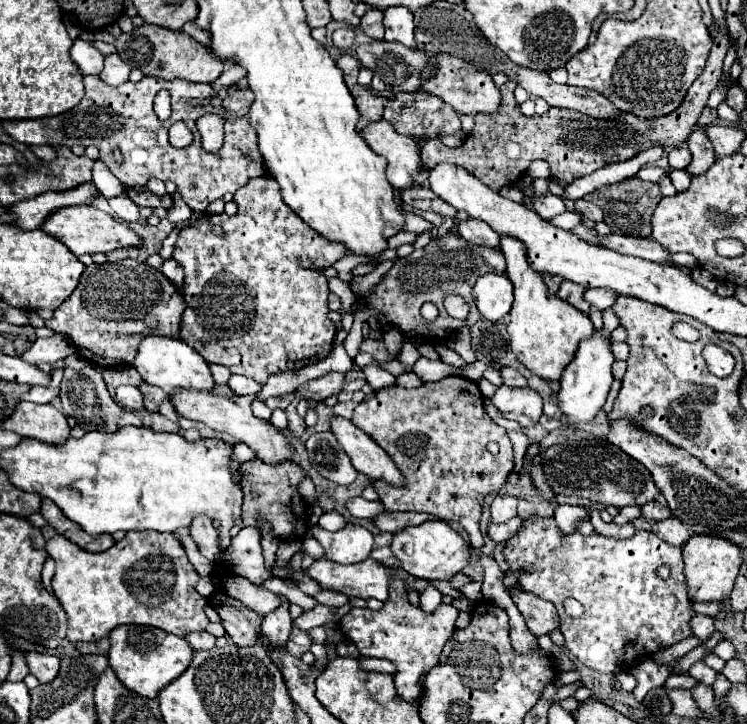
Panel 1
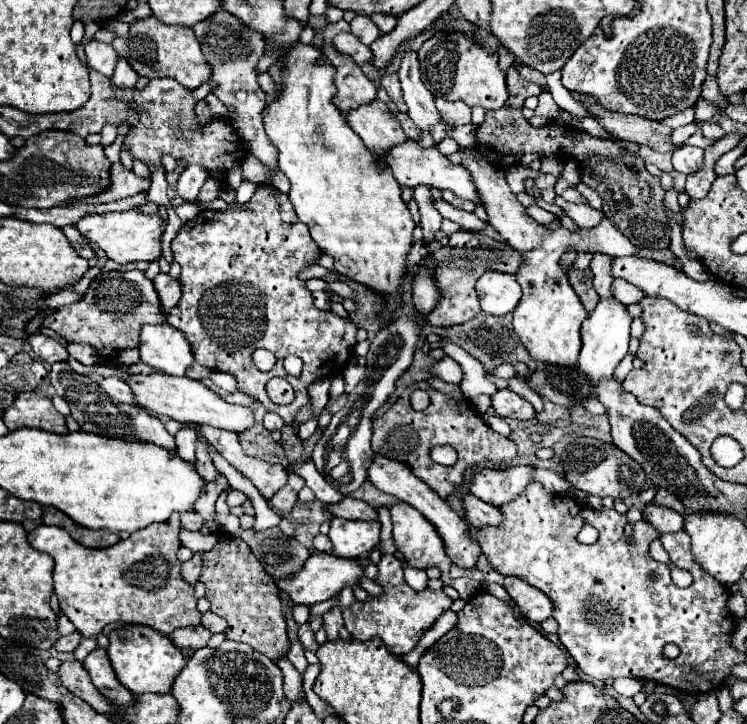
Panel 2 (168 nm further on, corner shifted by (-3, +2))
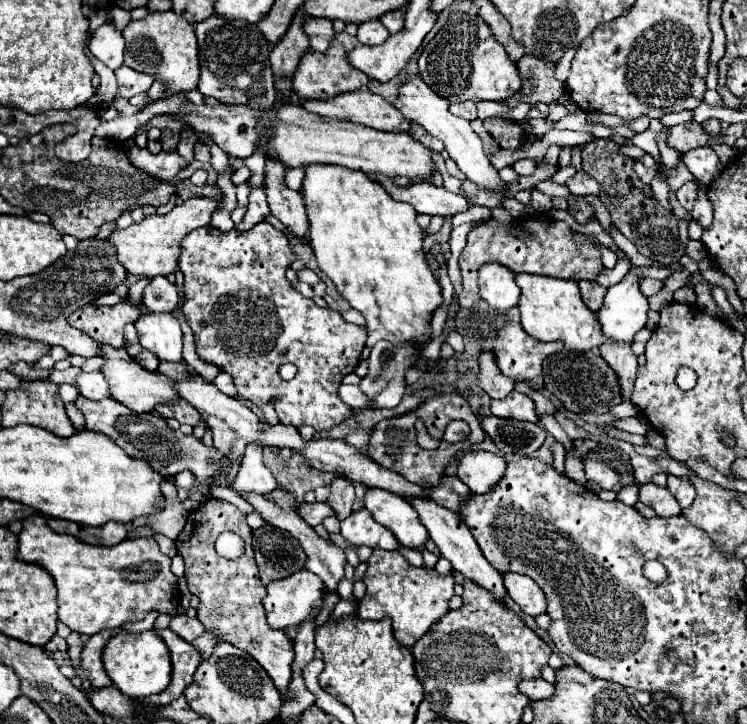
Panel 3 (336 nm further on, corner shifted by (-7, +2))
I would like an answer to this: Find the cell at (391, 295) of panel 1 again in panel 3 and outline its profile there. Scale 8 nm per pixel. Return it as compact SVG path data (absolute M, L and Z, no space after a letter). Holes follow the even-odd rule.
M547 214L537 218L527 218L523 222L519 220L517 228L525 228L527 232L531 232L531 236L527 240L519 240L513 234L509 234L507 226L501 226L495 220L487 220L483 226L473 228L469 232L467 246L459 258L461 276L463 276L463 292L459 294L461 308L473 308L481 300L477 276L479 276L479 268L487 262L499 262L515 274L529 272L529 274L543 274L543 276L569 278L569 280L583 280L583 278L595 280L599 270L603 268L601 254L595 246L575 244L569 234L569 226L559 220L551 220Z

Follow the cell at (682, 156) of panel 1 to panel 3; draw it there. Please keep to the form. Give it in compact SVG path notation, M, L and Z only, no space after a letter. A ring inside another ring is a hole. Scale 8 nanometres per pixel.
M693 148L681 156L683 164L689 168L689 172L695 176L695 182L701 186L709 186L723 170L723 164L719 162L717 154L709 148Z

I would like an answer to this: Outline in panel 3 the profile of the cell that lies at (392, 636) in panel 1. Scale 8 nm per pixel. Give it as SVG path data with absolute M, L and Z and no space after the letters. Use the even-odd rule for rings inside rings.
M373 550L367 572L363 578L367 592L357 602L359 620L383 620L391 618L393 636L405 648L413 648L417 640L449 612L449 600L453 596L453 576L439 576L435 570L423 570L411 566L397 550Z

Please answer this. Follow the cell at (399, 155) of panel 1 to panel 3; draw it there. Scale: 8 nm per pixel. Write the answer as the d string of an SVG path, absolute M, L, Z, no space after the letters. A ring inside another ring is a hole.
M365 88L335 96L333 100L303 100L301 106L319 116L349 120L383 132L401 132L401 122L405 120L393 104Z

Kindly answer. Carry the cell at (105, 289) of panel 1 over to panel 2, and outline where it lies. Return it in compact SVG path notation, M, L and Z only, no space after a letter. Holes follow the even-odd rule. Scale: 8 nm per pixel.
M139 270L109 272L91 282L85 298L71 306L61 306L49 314L43 324L57 332L67 342L85 342L99 352L113 352L135 348L139 344L139 330L143 324L163 324L165 314L159 306L153 282Z

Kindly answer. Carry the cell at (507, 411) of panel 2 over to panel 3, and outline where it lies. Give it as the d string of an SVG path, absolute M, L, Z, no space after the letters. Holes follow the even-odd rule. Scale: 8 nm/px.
M511 392L503 400L493 400L491 402L491 414L497 418L513 418L513 420L523 420L523 422L539 422L535 414L535 404L529 396Z

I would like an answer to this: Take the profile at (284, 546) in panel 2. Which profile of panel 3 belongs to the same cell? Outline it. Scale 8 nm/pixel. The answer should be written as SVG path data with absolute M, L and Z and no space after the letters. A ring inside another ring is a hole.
M261 526L253 532L253 550L261 582L265 586L273 580L301 570L307 560L307 554L301 548L299 540L289 532L273 526Z

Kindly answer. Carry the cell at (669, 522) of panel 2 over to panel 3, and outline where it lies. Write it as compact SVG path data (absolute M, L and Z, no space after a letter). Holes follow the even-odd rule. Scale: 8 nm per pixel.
M651 482L639 486L639 500L643 504L651 506L655 510L655 514L661 518L671 518L671 516L681 514L681 506L671 496L671 492L667 488L659 488Z

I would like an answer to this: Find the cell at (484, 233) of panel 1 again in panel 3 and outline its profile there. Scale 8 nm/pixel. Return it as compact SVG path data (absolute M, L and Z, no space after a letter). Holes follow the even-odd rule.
M371 176L383 184L383 188L393 194L395 200L411 204L417 212L429 216L455 216L457 212L467 212L469 204L463 196L445 190L435 184L411 184L409 188L397 188L391 180L383 180L381 176Z

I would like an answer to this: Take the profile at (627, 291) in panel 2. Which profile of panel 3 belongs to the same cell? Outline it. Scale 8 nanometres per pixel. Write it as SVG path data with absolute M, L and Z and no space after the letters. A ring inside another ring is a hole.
M643 278L641 282L639 282L639 290L643 292L643 296L653 296L653 294L657 294L659 290L661 290L661 286L663 286L663 282L659 282L659 280L651 280L651 278Z

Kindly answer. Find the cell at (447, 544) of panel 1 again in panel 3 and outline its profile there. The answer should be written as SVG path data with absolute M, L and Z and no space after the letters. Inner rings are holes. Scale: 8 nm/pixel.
M373 488L365 494L365 508L381 526L389 528L405 548L419 552L425 550L429 534L421 524L415 508L403 496Z

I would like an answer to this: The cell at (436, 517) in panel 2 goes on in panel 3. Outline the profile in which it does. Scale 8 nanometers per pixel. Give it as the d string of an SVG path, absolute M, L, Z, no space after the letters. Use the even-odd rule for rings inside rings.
M415 496L415 498L407 498L407 502L417 510L417 514L419 514L419 518L421 518L423 526L427 528L431 540L437 544L441 556L447 558L447 560L453 564L453 570L461 572L465 578L469 578L469 580L477 582L479 586L487 588L489 592L493 592L495 598L503 600L503 594L505 594L503 576L485 560L485 556L483 556L483 552L479 550L479 546L477 546L477 542L475 542L475 538L473 538L469 526L467 526L455 512L449 512L447 508L443 508L443 506L439 506L437 502L433 502L431 498L419 498L419 496Z

